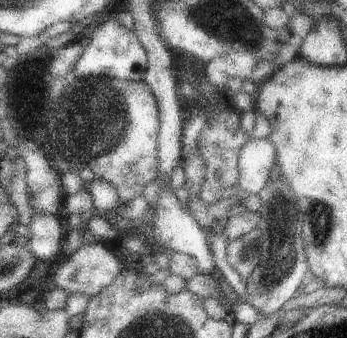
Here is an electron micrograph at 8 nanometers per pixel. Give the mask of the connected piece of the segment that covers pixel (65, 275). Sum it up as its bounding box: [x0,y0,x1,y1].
[51,242,122,297]

